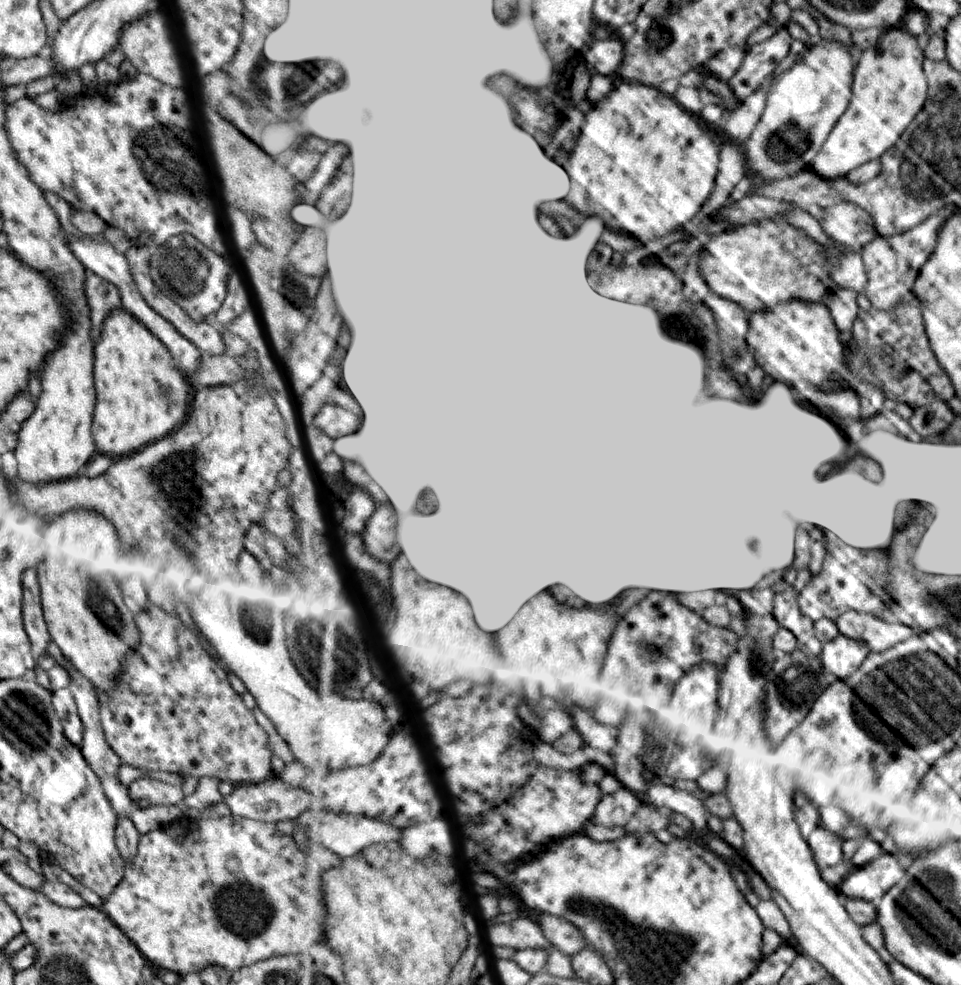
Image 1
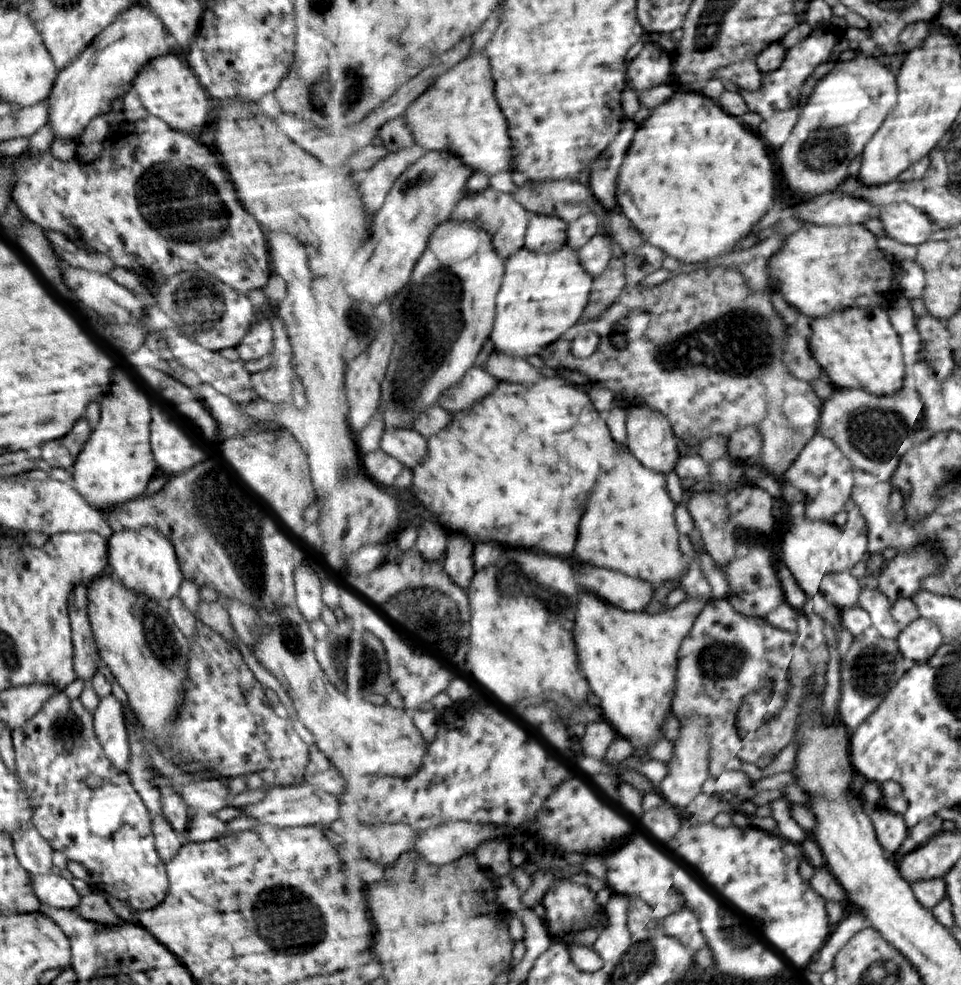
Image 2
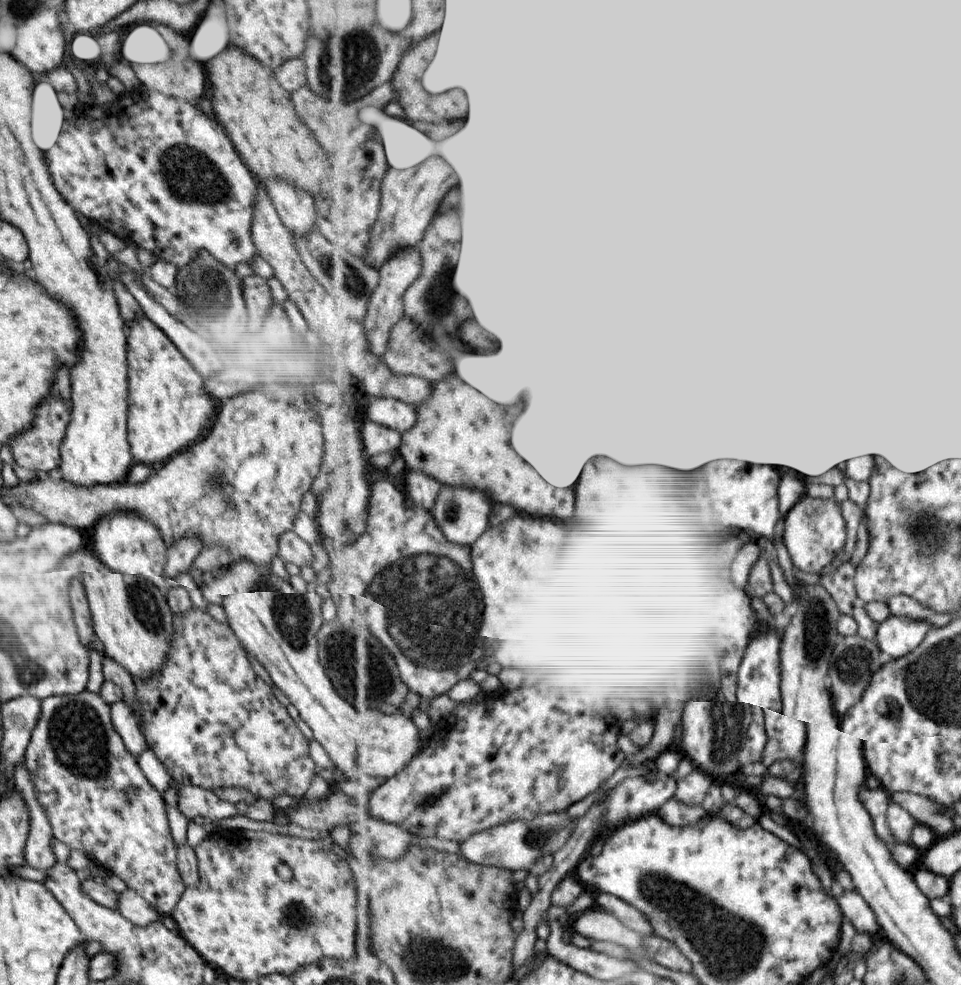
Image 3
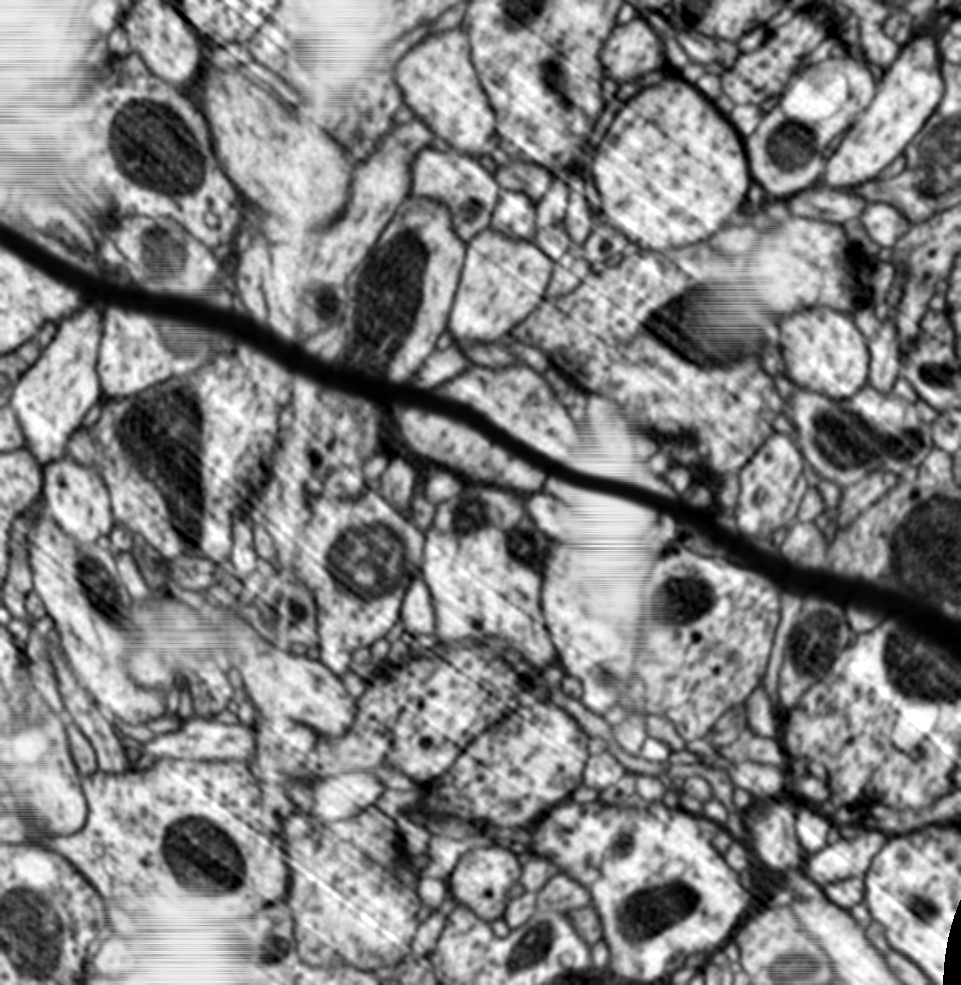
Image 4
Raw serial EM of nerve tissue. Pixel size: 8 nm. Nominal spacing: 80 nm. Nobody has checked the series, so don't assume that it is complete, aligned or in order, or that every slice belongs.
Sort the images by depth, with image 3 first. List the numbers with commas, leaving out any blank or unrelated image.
3, 1, 2, 4

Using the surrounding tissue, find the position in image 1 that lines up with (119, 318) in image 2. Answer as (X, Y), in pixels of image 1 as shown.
(103, 272)

